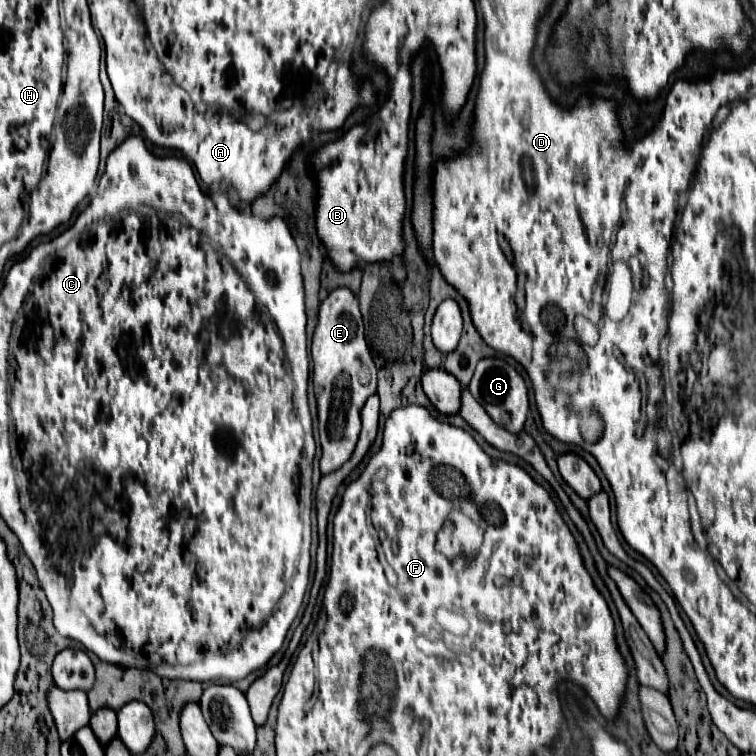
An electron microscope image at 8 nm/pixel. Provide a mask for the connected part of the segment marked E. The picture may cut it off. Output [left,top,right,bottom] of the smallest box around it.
[311,288,377,472]

